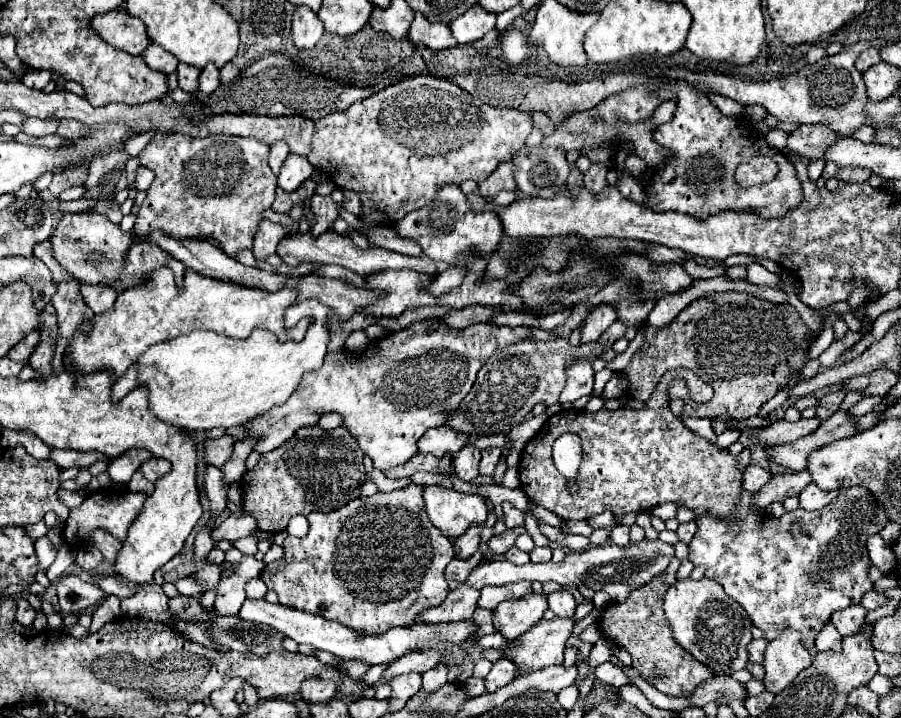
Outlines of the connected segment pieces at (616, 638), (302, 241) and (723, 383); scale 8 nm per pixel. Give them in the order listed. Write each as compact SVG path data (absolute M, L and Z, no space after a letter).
M660 574L660 578L654 578L652 582L648 582L648 586L636 588L628 596L626 602L622 602L622 604L612 604L610 602L602 610L602 616L598 620L598 626L602 628L602 632L604 632L606 638L610 638L616 646L620 646L620 648L624 648L624 650L630 652L632 666L638 672L642 672L652 682L652 686L656 690L660 690L666 696L684 696L684 698L688 698L696 690L696 686L700 686L702 682L710 680L714 676L714 672L708 670L708 666L704 666L702 662L698 662L692 654L688 654L680 644L676 644L676 640L672 636L672 628L670 628L670 624L668 624L668 620L664 616L664 610L662 610L662 602L664 602L666 590L668 590L668 586L662 582L662 574Z
M296 232L296 240L282 240L278 244L278 256L280 260L286 264L286 266L296 266L300 262L306 262L306 260L312 260L312 262L318 262L318 264L338 264L338 266L344 266L344 268L350 268L354 272L358 272L360 276L368 276L376 270L384 270L384 268L412 268L416 272L426 272L426 274L436 274L436 264L434 260L430 258L412 258L412 256L402 256L402 254L394 254L394 252L388 252L384 248L370 248L370 250L360 250L358 246L352 244L352 240L348 236L340 236L336 232L324 232L320 234L318 238L312 236L312 232Z
M716 292L710 298L698 298L688 308L684 308L670 324L664 328L646 326L644 328L644 344L642 350L630 360L624 368L628 376L628 388L634 400L646 402L660 382L662 374L674 370L678 366L694 370L704 382L714 388L714 398L708 404L694 404L692 400L686 404L686 414L690 418L718 418L718 416L732 416L736 420L748 420L760 412L760 408L778 392L782 390L788 380L792 368L802 368L808 360L808 348L800 348L804 334L810 332L796 310L790 304L772 304L764 302L756 296L744 292Z

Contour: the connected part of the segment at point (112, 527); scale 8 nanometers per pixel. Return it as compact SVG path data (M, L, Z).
M110 490L108 492L94 492L92 496L88 496L82 502L82 506L70 510L70 518L66 520L66 526L64 526L64 536L70 544L78 544L78 542L86 540L94 528L104 528L104 530L110 530L110 534L114 538L124 540L128 526L140 512L144 500L146 500L146 496L142 492L110 492Z

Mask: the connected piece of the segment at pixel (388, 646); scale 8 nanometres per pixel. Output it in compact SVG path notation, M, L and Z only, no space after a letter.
M246 600L238 616L244 620L268 624L298 644L310 644L318 650L336 654L344 660L360 660L360 662L372 664L372 666L392 662L396 658L402 658L408 652L430 650L440 644L462 644L466 640L476 638L476 632L478 632L478 626L474 624L474 620L462 620L462 622L440 622L440 624L412 624L408 628L392 628L384 634L368 636L368 634L350 630L338 622L328 622L326 618L320 618L316 614L308 614L308 612L294 610L294 608L280 606L280 604L270 604L266 600Z

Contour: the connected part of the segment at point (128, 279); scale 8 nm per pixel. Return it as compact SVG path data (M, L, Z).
M150 242L132 244L126 252L124 268L122 268L120 276L116 278L116 286L122 290L132 288L140 278L144 278L148 272L152 272L154 268L160 268L160 266L174 266L176 282L182 284L184 266L178 260L174 260L168 252L160 250L160 246L156 246L156 244L150 244Z

